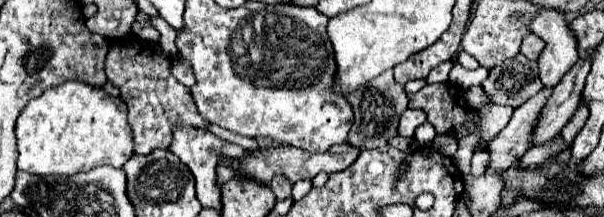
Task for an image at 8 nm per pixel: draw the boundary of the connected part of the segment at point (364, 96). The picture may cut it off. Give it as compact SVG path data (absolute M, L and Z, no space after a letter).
M386 70L384 74L380 74L380 78L374 78L372 82L368 82L368 86L360 86L360 90L356 90L356 94L348 98L348 102L354 110L354 124L348 134L348 144L352 144L358 150L386 146L390 138L398 134L400 116L408 108L406 92L400 84L394 82L392 70Z

